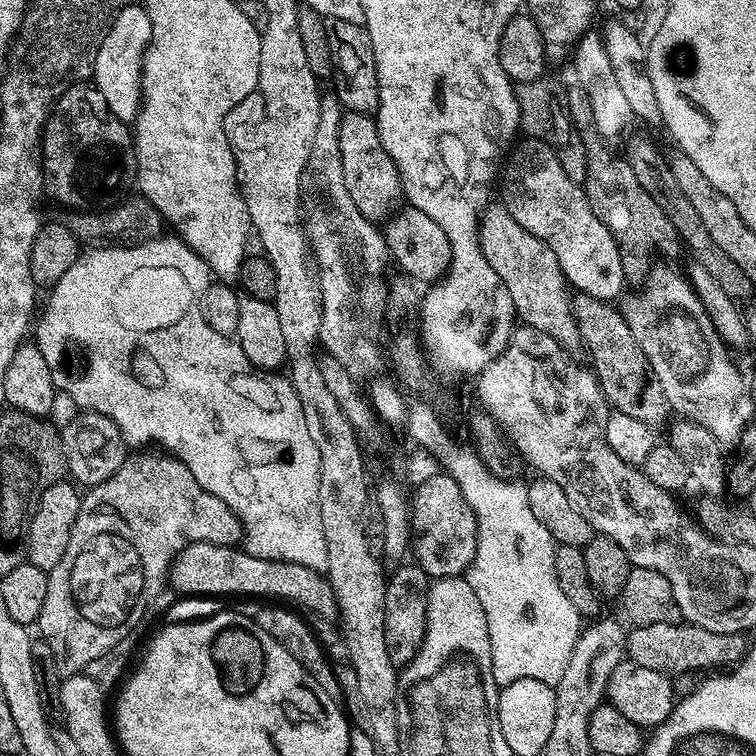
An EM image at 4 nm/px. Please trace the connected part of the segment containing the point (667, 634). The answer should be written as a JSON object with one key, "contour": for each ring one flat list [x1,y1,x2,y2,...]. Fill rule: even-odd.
{"contour":[[687,622,679,624,651,624,641,628,633,627,624,642,627,659,638,666,658,670,665,674,688,672,722,664,737,663,746,651,746,640,739,633,724,633,706,630]]}

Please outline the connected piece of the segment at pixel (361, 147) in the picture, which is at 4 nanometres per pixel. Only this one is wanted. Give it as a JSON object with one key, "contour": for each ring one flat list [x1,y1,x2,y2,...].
{"contour":[[345,111,338,126,338,150,342,150,342,170,346,178,346,190,350,190,354,206,362,210,367,220,383,221,389,215,388,210,395,202,396,195,398,197,401,195,402,185,390,154,386,154,386,146,382,146,382,138,378,134,375,119,366,112]]}

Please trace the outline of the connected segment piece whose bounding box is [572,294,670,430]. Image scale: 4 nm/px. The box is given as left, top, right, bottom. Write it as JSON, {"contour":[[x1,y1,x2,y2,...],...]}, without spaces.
{"contour":[[576,294,572,296,572,313,583,345,586,348,588,346,592,354,591,367,600,381,605,401,615,411,630,414,630,418,638,418,638,422,646,422,646,426,654,430,660,430,665,423,664,428,670,417,668,399,658,378,652,375,652,367,646,354,642,354,642,346,638,346,638,338,630,334,630,326,624,321,623,311,615,303]]}

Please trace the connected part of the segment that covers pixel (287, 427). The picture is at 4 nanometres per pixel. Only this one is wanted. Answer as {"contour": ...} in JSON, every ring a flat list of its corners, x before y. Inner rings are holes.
{"contour":[[179,238,172,240,161,239,159,242,136,242,133,248,112,248,116,246,96,246,93,252,85,251,77,256,74,266,62,274,62,278,57,284,53,284,50,289,52,297,48,300,48,320,37,319,34,324,34,343,38,350,42,350,42,358,54,370,59,369,59,364,64,360,64,340,72,339,84,342,88,350,88,370,84,377,67,376,60,370,53,371,52,381,56,383,57,389,66,391,72,395,73,405,84,410,93,410,116,416,120,424,124,424,125,432,132,436,132,446,139,445,143,440,161,440,166,444,171,455,187,467,189,464,190,474,194,478,200,476,198,482,214,498,222,498,226,506,240,519,243,539,248,539,246,551,252,556,257,556,263,560,285,560,301,564,307,568,324,570,327,566,326,554,326,534,323,533,322,514,320,513,320,477,296,476,296,456,315,457,318,452,318,445,310,431,308,417,305,416,303,408,300,407,300,399,294,390,291,379,287,375,269,374,261,370,246,358,242,346,233,337,218,334,206,322,202,314,200,305,200,292,196,283,200,280,200,275,205,275,206,269,203,260,195,252,189,250,187,244]]}

